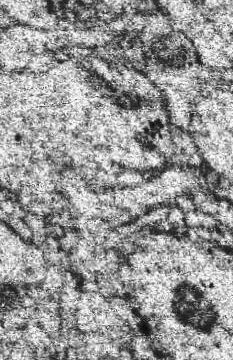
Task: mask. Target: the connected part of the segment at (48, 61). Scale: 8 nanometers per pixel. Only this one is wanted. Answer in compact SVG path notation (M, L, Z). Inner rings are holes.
M38 53L36 57L32 57L26 65L26 71L30 73L44 73L48 69L52 69L56 65L56 59L50 53Z

